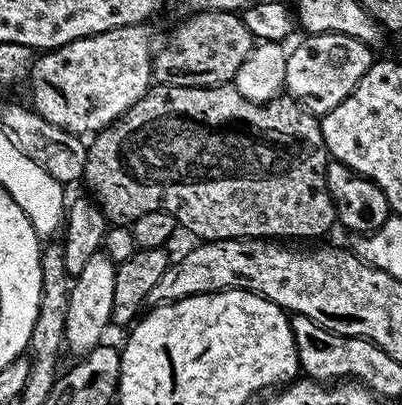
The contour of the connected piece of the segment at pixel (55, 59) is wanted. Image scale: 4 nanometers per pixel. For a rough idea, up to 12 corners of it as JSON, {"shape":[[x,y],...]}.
{"shape":[[145,27],[40,53],[30,105],[91,136],[152,85]]}

